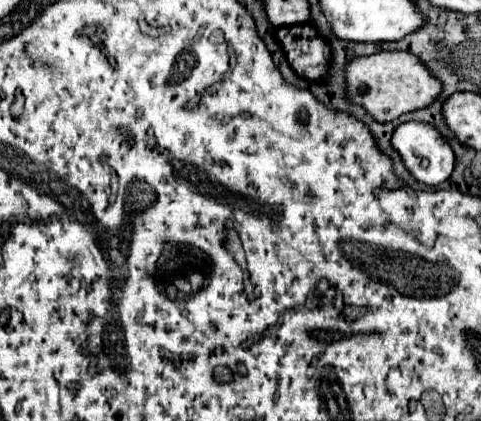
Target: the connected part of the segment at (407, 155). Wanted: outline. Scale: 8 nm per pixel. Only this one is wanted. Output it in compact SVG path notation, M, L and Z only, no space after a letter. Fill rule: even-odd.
M409 121L409 123L401 123L391 137L391 145L393 149L399 153L399 157L403 159L405 169L419 181L425 185L439 185L445 179L449 179L451 171L453 171L453 163L455 163L455 155L449 147L447 141L441 139L441 135L437 133L437 129L433 125L427 123L417 123L417 121Z

